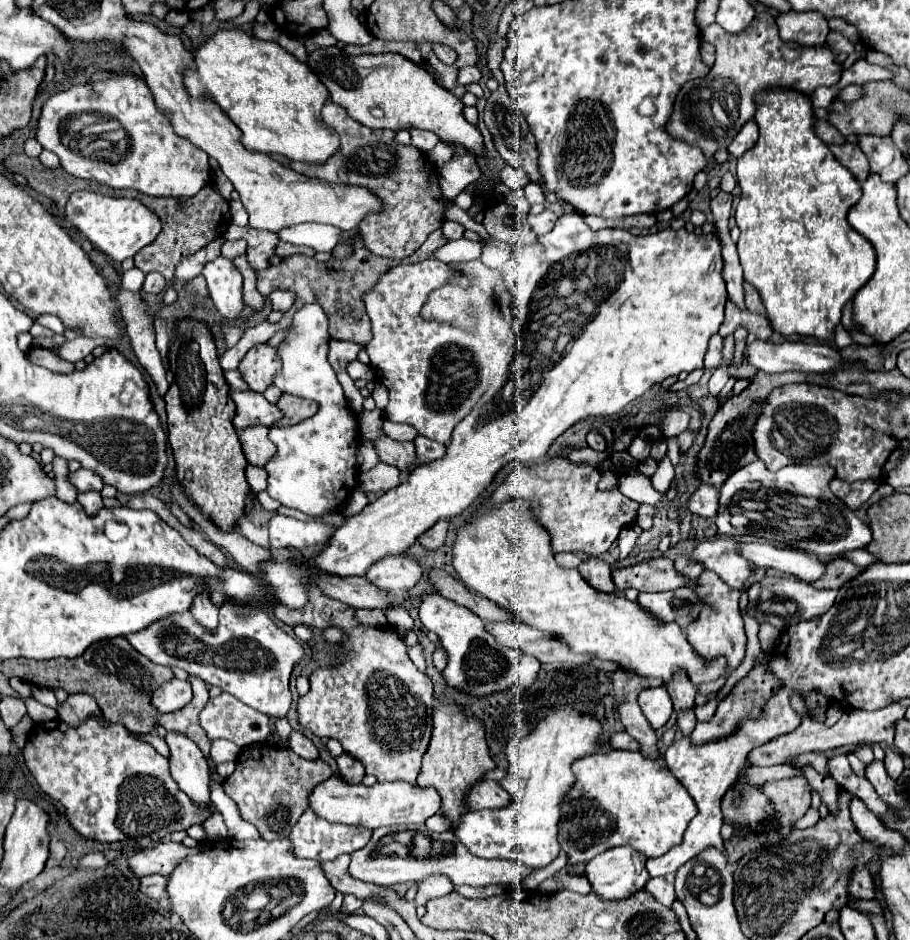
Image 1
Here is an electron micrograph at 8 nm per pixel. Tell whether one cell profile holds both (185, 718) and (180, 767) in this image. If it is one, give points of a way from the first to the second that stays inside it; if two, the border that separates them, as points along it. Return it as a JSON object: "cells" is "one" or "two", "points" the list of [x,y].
{"cells":"two","points":[[167,730],[178,731],[188,735],[189,739],[192,739],[199,746],[202,754],[208,758]]}

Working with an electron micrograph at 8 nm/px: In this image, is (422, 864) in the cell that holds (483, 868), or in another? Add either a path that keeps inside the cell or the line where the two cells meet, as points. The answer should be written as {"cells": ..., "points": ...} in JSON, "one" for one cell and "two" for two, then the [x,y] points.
{"cells":"one","points":[[453,870]]}

